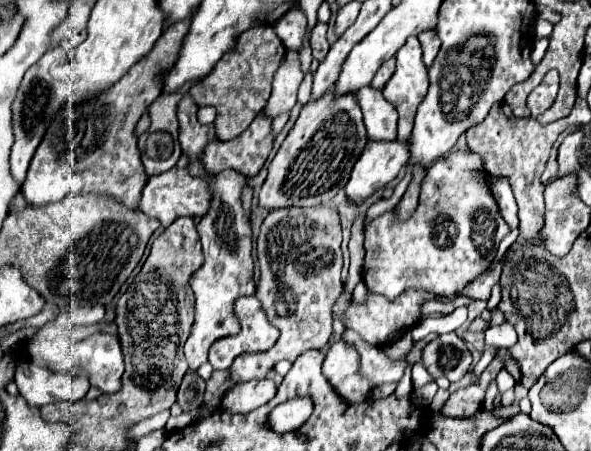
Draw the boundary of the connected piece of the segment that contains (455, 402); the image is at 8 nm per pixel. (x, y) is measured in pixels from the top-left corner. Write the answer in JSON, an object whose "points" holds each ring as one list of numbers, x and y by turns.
{"points":[[491,361,477,383,451,393,445,407,441,409,441,415,445,415,445,417,469,417,469,415,475,415,483,407,485,391,495,381,495,375,499,373,501,367,503,367,501,361]]}

